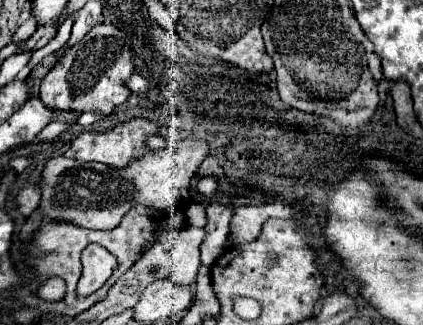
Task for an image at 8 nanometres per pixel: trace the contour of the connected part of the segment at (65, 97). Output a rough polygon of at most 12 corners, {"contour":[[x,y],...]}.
{"contour":[[95,25],[41,83],[51,109],[109,115],[131,97],[129,37]]}

